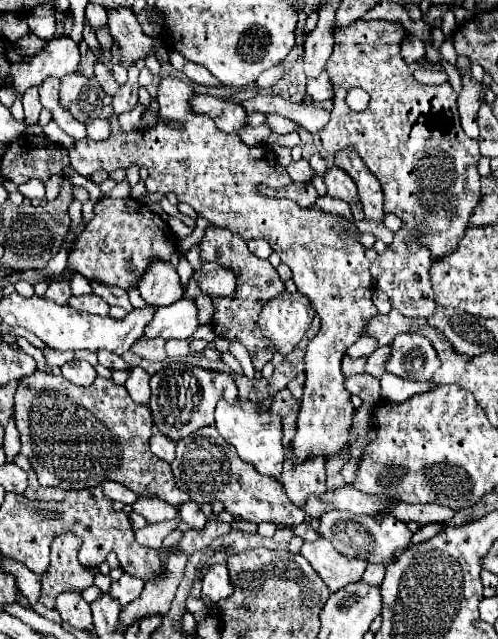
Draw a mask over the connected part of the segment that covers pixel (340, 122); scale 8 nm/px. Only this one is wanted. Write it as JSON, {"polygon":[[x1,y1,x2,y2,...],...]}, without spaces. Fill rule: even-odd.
{"polygon":[[382,19,354,21,348,27,336,29,334,51,326,63,326,71,334,85,334,107,330,123,324,127,324,131,320,131,320,141,330,155,344,147,356,149,384,189,384,211,396,213,406,229,426,225,430,233,422,235,420,243,430,247,432,259,438,259,456,249,458,239,468,227,468,217,478,205,478,161,482,155,478,141,468,139,460,127,456,107,458,93,452,89,452,85,422,85,414,79,408,63,402,59,402,41,406,35,408,33,400,21],[354,87,360,87,370,95,370,103,364,111,350,111,346,105,346,95]]}

